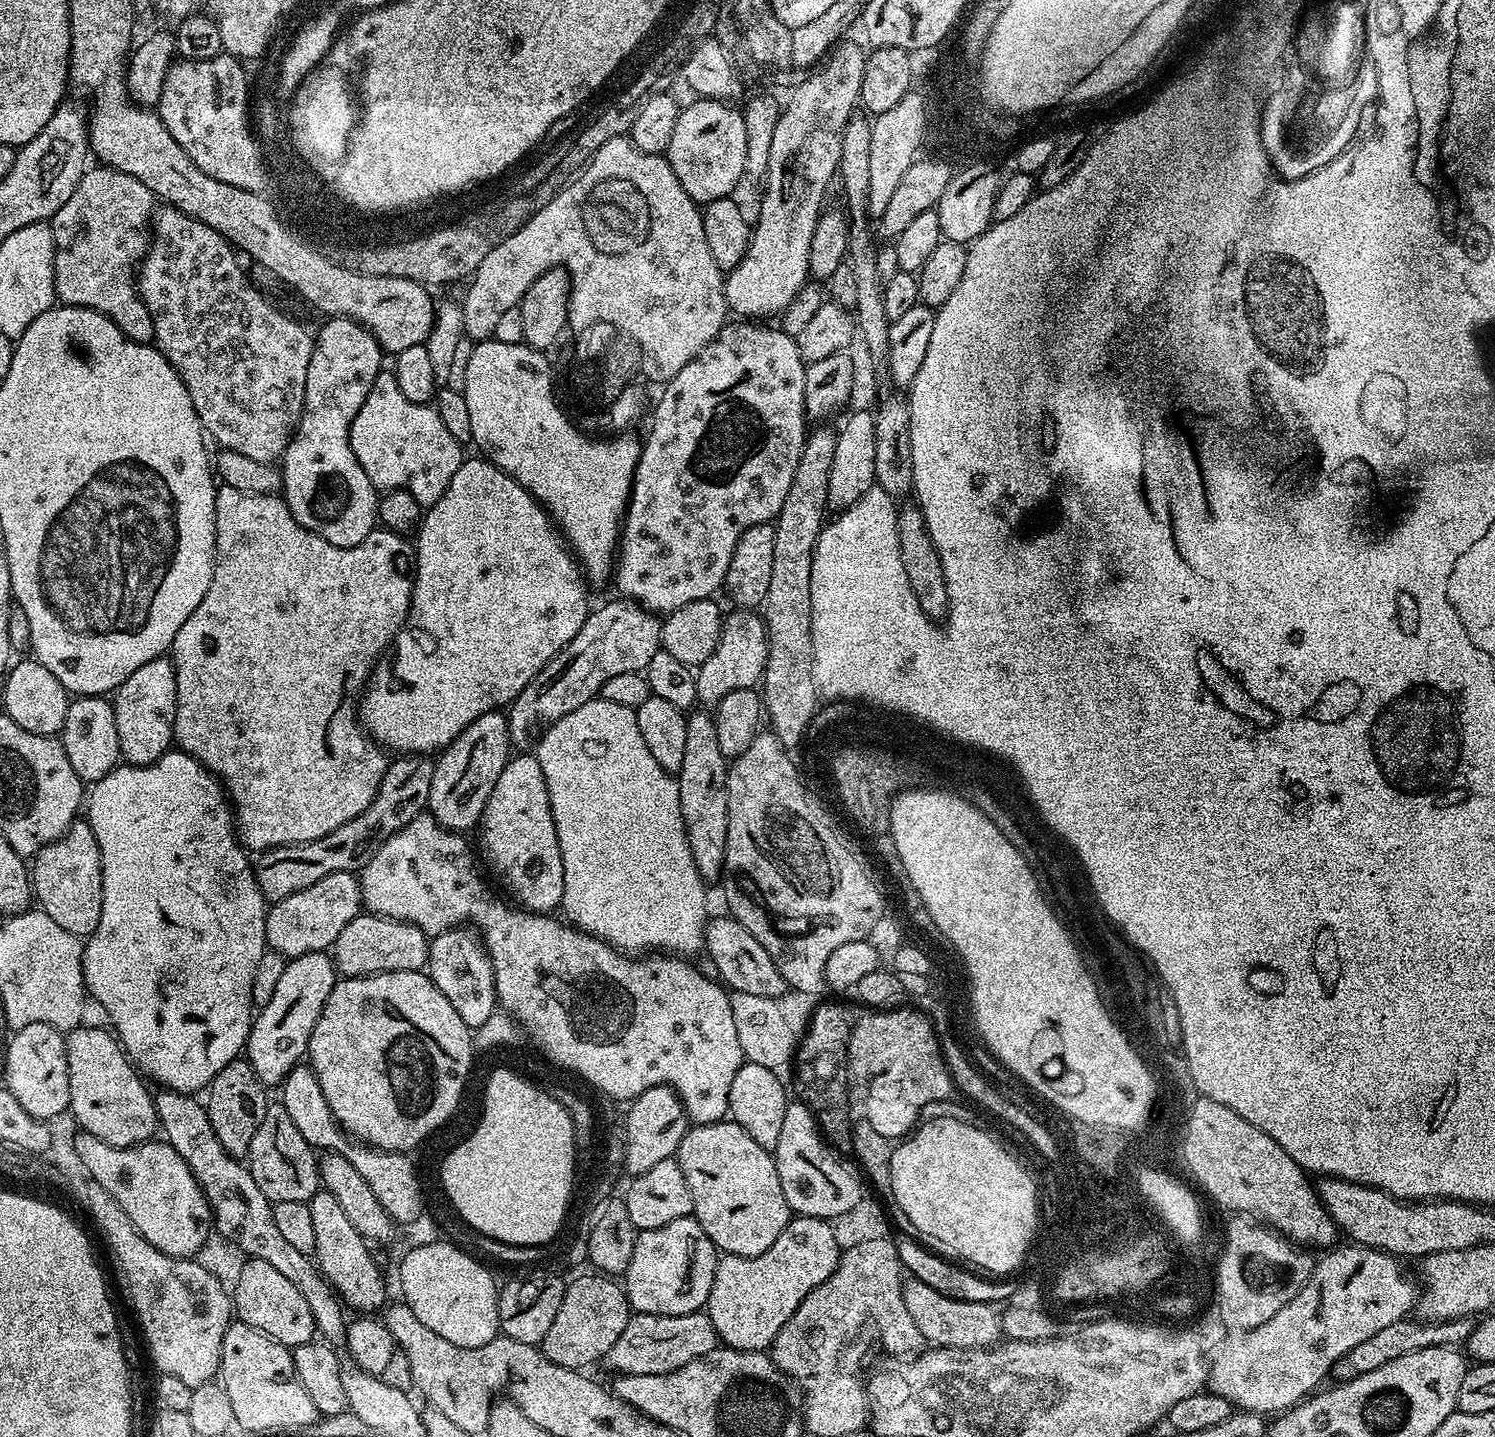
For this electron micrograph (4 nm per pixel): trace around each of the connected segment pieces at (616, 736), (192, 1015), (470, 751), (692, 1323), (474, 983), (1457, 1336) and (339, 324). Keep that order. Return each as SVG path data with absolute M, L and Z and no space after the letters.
M597 698L578 706L578 710L570 710L570 714L547 725L543 732L544 737L541 738L540 745L534 749L534 755L536 761L542 766L542 774L546 778L546 790L550 794L550 810L558 834L558 846L562 850L564 871L562 912L565 912L563 915L567 923L579 928L581 932L588 932L598 940L606 941L625 954L659 950L664 954L679 954L681 957L688 958L693 955L691 952L700 952L704 947L704 929L710 919L708 896L704 893L706 881L698 874L694 854L690 852L690 842L682 818L682 806L676 785L677 777L662 766L658 766L658 762L654 762L654 754L650 754L650 749L646 746L646 738L642 738L642 734L638 731L636 709L618 706L618 702L606 702Z
M169 750L155 764L124 762L106 778L95 781L86 796L86 819L94 830L94 838L98 838L102 858L102 918L83 945L87 995L104 1007L109 1020L107 1023L114 1029L120 1047L149 1081L157 1080L160 1088L175 1092L203 1093L212 1079L245 1051L254 1019L254 970L258 970L258 962L262 962L262 954L266 950L266 918L269 909L256 881L256 868L248 861L249 853L237 839L234 813L224 785L188 752Z
M493 710L474 718L474 722L435 757L427 806L430 815L451 832L464 834L467 828L475 829L486 810L490 790L494 790L498 774L508 765L513 748L508 717L503 711Z
M707 1311L677 1316L636 1312L629 1315L626 1330L622 1330L618 1342L610 1346L606 1364L613 1368L613 1373L621 1376L666 1374L694 1362L694 1358L702 1358L702 1354L710 1354L710 1350L717 1347L718 1337Z
M471 927L451 928L431 937L428 942L428 962L426 974L446 994L450 1006L462 1017L462 1022L470 1029L477 1029L487 1022L498 1010L496 983L492 959L484 947L484 941Z
M1471 1316L1435 1322L1425 1322L1419 1318L1399 1320L1394 1322L1394 1326L1386 1326L1383 1330L1378 1330L1378 1334L1366 1338L1366 1342L1361 1342L1358 1346L1354 1346L1354 1350L1338 1358L1332 1367L1331 1375L1337 1376L1335 1379L1340 1382L1353 1380L1355 1376L1361 1376L1370 1370L1378 1370L1378 1366L1386 1366L1386 1362L1394 1362L1394 1358L1402 1358L1402 1354L1410 1354L1414 1350L1456 1348L1467 1345L1468 1338L1476 1329L1476 1325L1477 1321Z
M334 316L323 322L320 333L314 336L310 366L306 366L304 412L282 457L282 498L288 503L290 514L294 514L296 521L306 526L308 532L326 538L326 542L334 546L349 548L363 542L378 524L378 490L370 478L366 478L366 470L362 470L358 458L354 458L354 450L350 446L350 426L358 410L362 410L362 402L366 402L366 394L370 394L382 370L382 349L370 330L358 322L347 320L344 316Z

